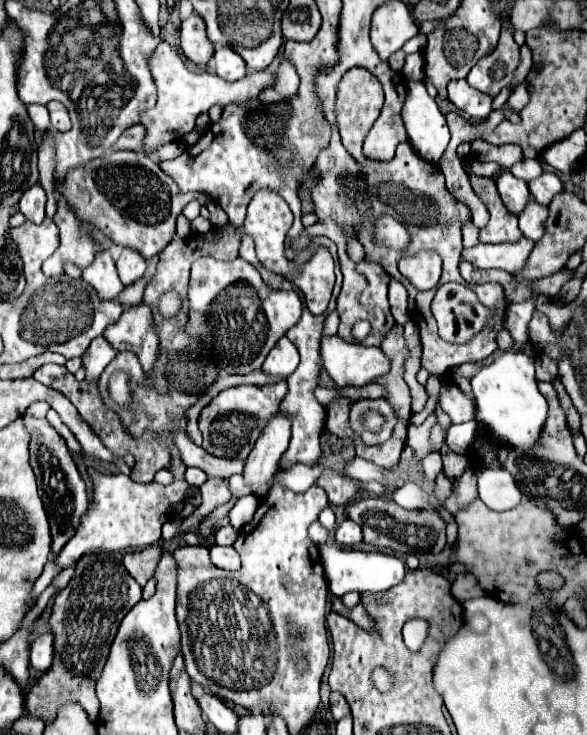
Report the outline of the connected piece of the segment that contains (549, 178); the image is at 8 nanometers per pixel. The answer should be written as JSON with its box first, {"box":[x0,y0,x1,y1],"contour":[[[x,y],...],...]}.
{"box":[527,171,563,205],"contour":[[[547,171],[543,175],[539,175],[537,179],[529,181],[527,185],[529,185],[529,191],[531,191],[533,199],[537,203],[541,203],[541,205],[549,205],[551,199],[553,199],[553,195],[563,189],[561,179],[555,173],[547,173]]]}

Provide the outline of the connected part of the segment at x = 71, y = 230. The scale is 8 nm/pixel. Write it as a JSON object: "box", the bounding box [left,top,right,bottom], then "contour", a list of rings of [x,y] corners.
{"box":[43,195,113,277],"contour":[[[59,195],[59,207],[53,221],[61,231],[61,247],[53,257],[43,263],[43,273],[49,277],[63,273],[63,261],[71,261],[77,267],[85,267],[93,261],[99,243],[101,247],[113,245],[113,241],[105,237],[93,223],[81,221],[63,195]]]}

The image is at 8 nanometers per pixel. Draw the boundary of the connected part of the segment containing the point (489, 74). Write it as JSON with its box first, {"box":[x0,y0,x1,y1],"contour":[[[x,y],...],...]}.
{"box":[467,29,519,95],"contour":[[[503,29],[495,51],[479,59],[479,63],[469,71],[467,83],[481,93],[499,95],[499,91],[511,83],[517,65],[519,65],[519,47],[513,41],[513,33]]]}

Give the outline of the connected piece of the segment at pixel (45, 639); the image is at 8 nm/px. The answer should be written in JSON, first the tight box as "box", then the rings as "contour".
{"box":[31,633,53,671],"contour":[[[43,633],[31,643],[31,667],[37,671],[49,669],[53,663],[53,635]]]}

